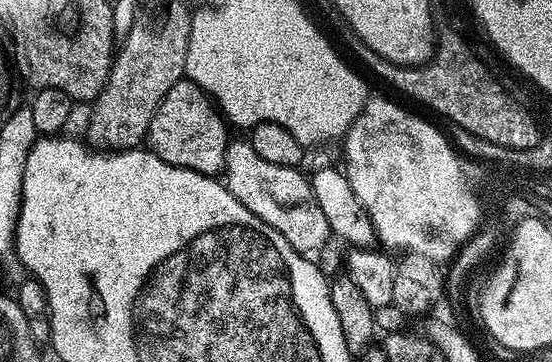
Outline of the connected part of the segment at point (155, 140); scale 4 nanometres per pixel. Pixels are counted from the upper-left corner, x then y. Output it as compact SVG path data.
M184 80L173 84L165 100L161 100L151 121L146 141L149 143L151 153L169 164L189 168L199 174L219 176L224 173L226 167L229 141L227 130L228 123L208 93L195 82Z

